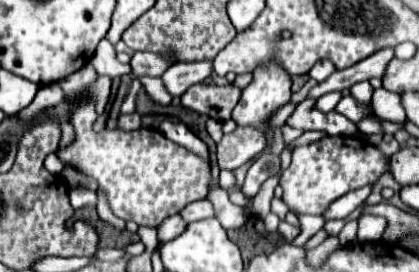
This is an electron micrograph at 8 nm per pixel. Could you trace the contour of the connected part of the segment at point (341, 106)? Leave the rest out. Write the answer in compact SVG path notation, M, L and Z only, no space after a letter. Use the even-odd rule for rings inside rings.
M346 95L346 97L340 99L340 103L334 107L334 111L338 111L340 115L344 115L344 117L348 117L352 123L356 123L356 121L360 121L360 119L366 117L368 107L356 103L350 95Z

